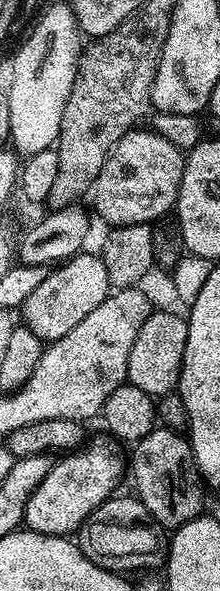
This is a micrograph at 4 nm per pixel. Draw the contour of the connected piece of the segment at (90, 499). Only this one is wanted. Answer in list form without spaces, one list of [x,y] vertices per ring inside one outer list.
[[[103,435],[97,436],[91,444],[88,442],[64,454],[60,463],[59,460],[52,462],[51,471],[45,481],[37,485],[33,497],[29,497],[27,502],[23,514],[26,530],[42,535],[74,536],[84,521],[89,519],[106,499],[116,494],[115,486],[122,481],[123,471],[125,475],[125,451],[123,455],[123,447],[114,438]]]

